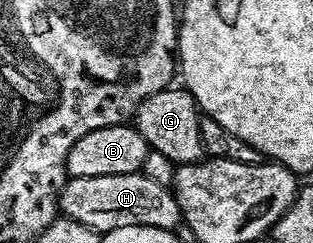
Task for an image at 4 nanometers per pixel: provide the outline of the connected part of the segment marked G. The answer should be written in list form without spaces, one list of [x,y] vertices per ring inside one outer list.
[[[167,87],[144,99],[135,109],[132,123],[151,150],[166,155],[175,166],[203,160],[204,146],[199,131],[201,114],[193,95],[184,87]]]

